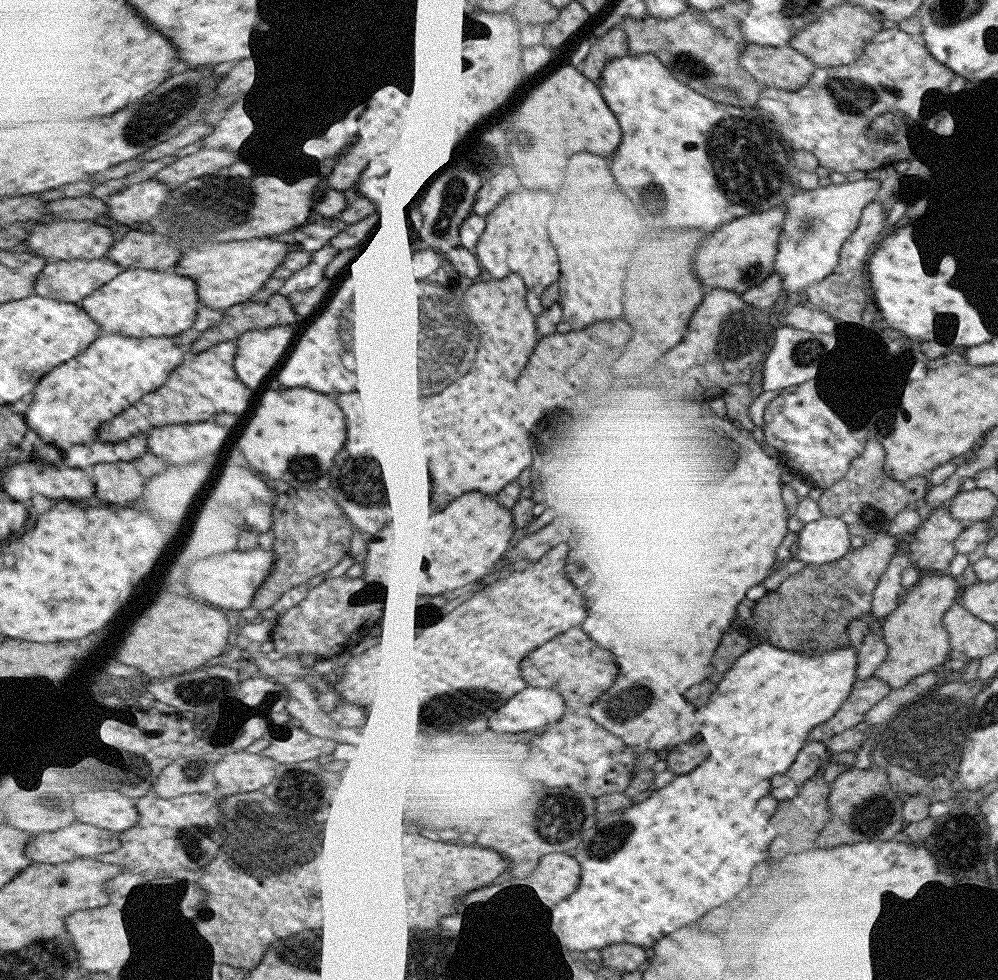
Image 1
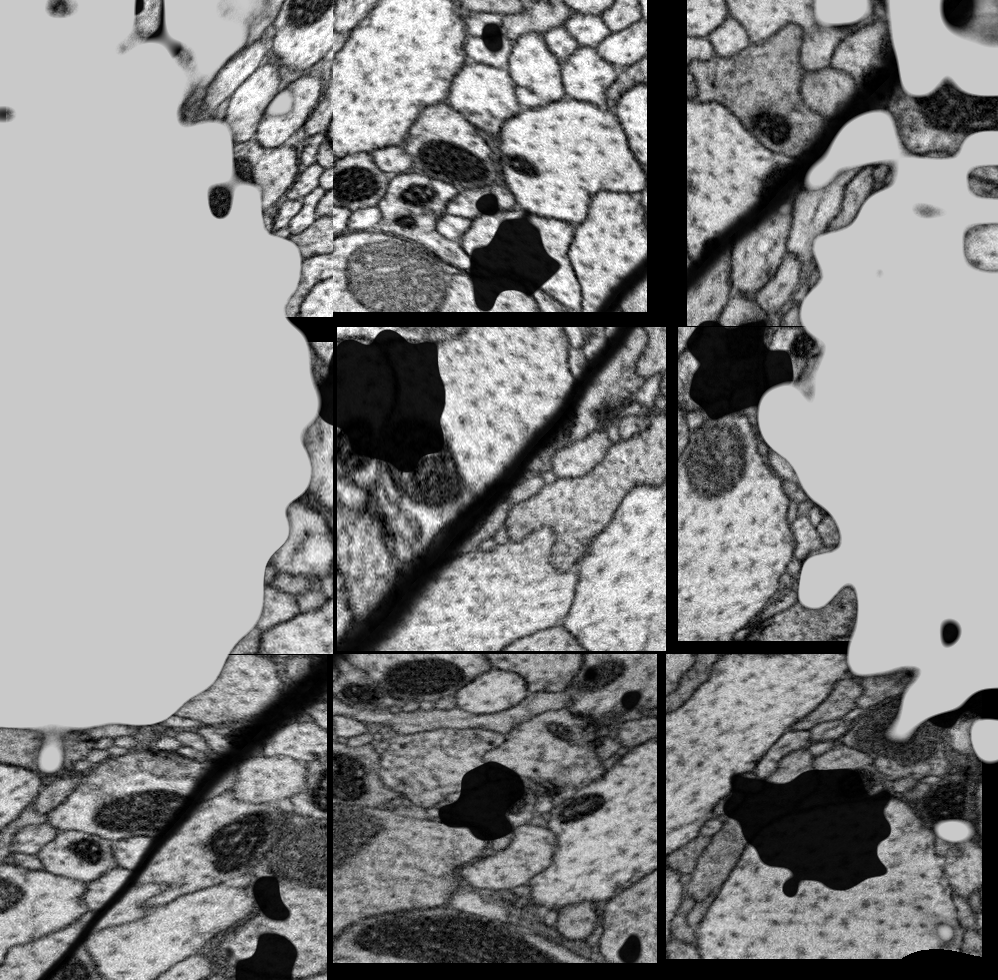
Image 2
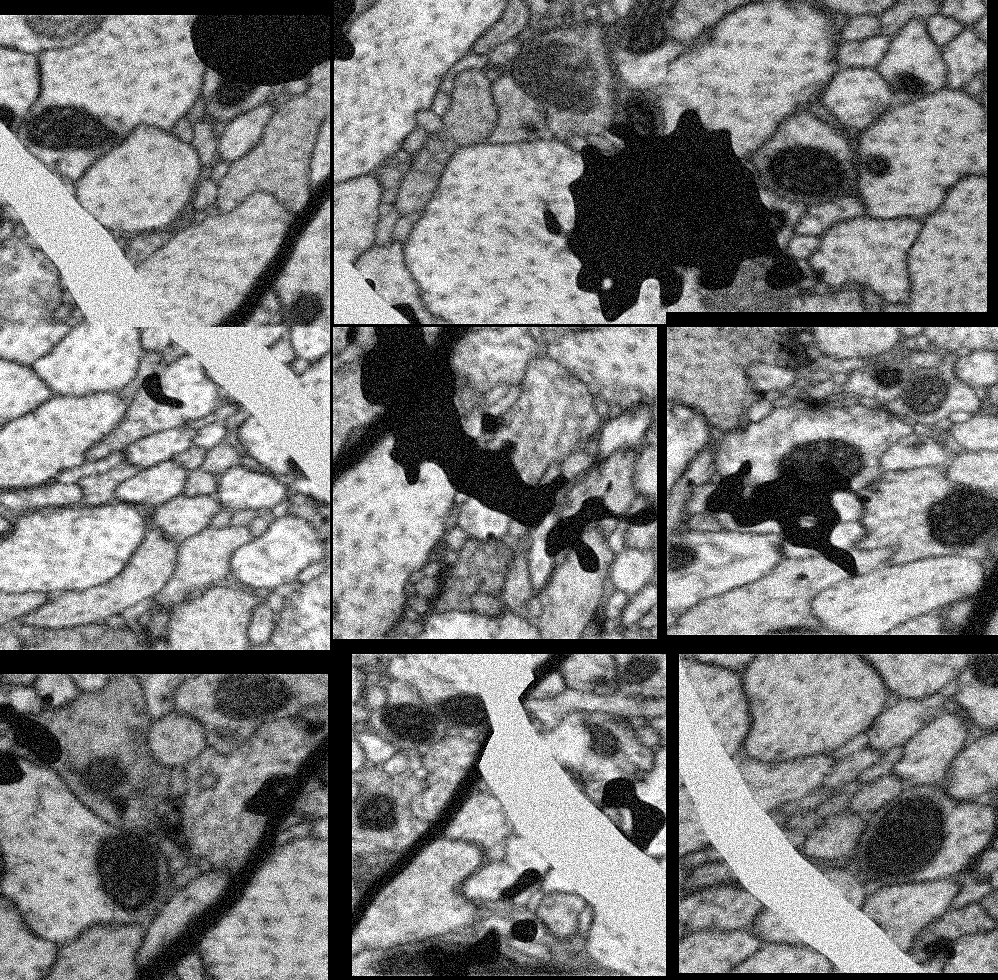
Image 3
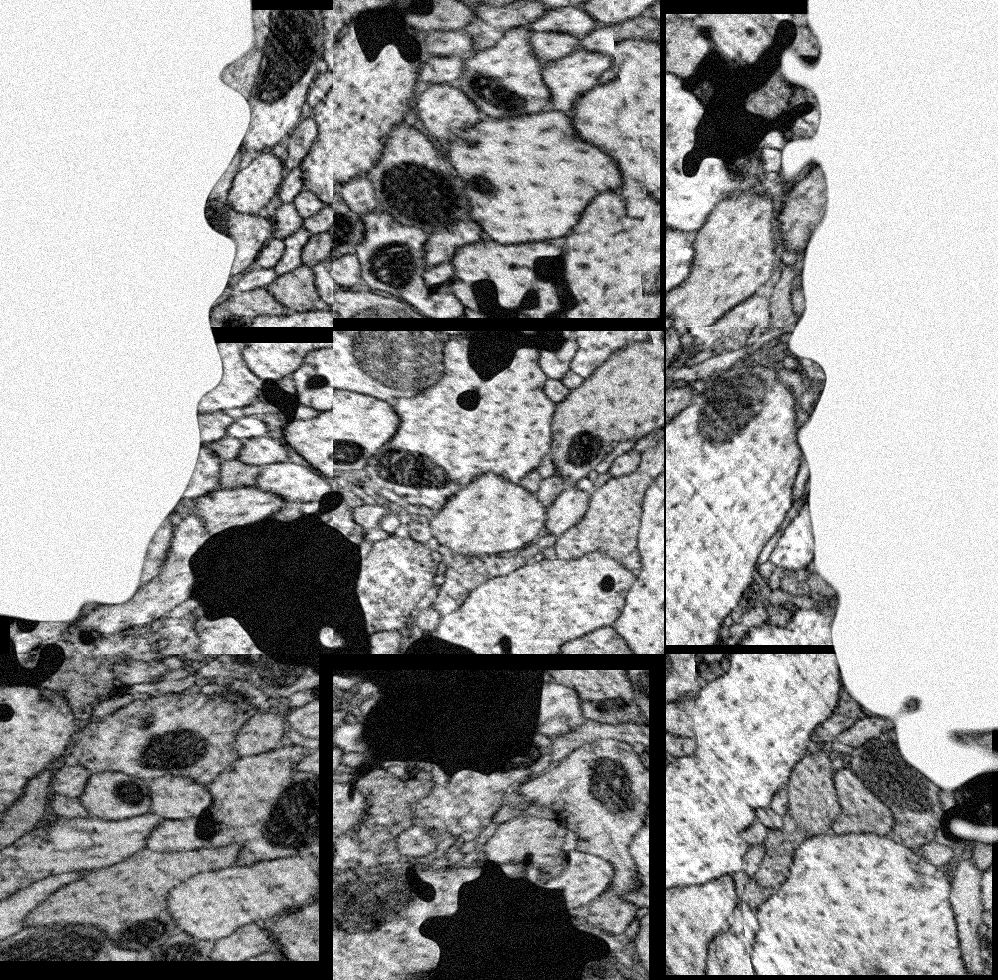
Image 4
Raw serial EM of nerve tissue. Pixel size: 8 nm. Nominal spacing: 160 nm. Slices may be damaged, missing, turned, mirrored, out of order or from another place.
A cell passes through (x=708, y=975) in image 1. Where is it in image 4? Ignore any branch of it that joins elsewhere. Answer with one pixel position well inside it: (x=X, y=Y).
(x=680, y=921)

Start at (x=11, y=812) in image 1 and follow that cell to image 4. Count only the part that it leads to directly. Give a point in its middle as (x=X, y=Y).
(x=112, y=796)

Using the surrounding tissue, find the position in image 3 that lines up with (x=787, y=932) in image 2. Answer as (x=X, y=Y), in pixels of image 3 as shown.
(x=495, y=267)

